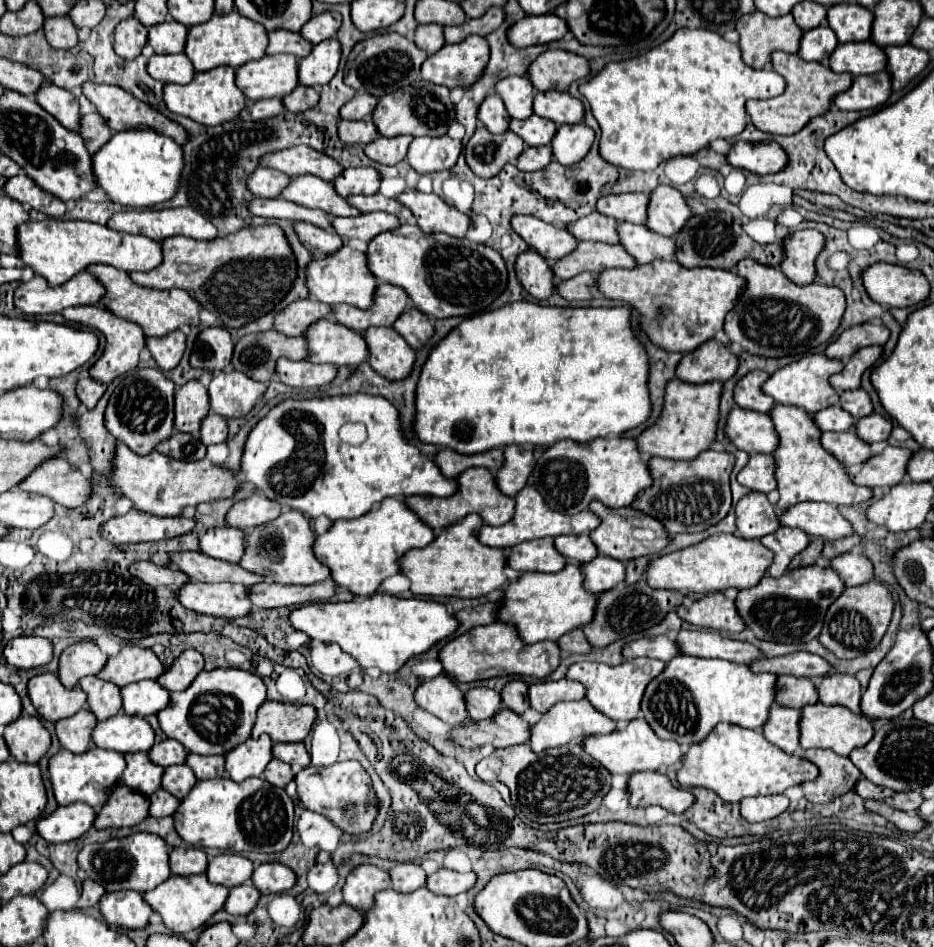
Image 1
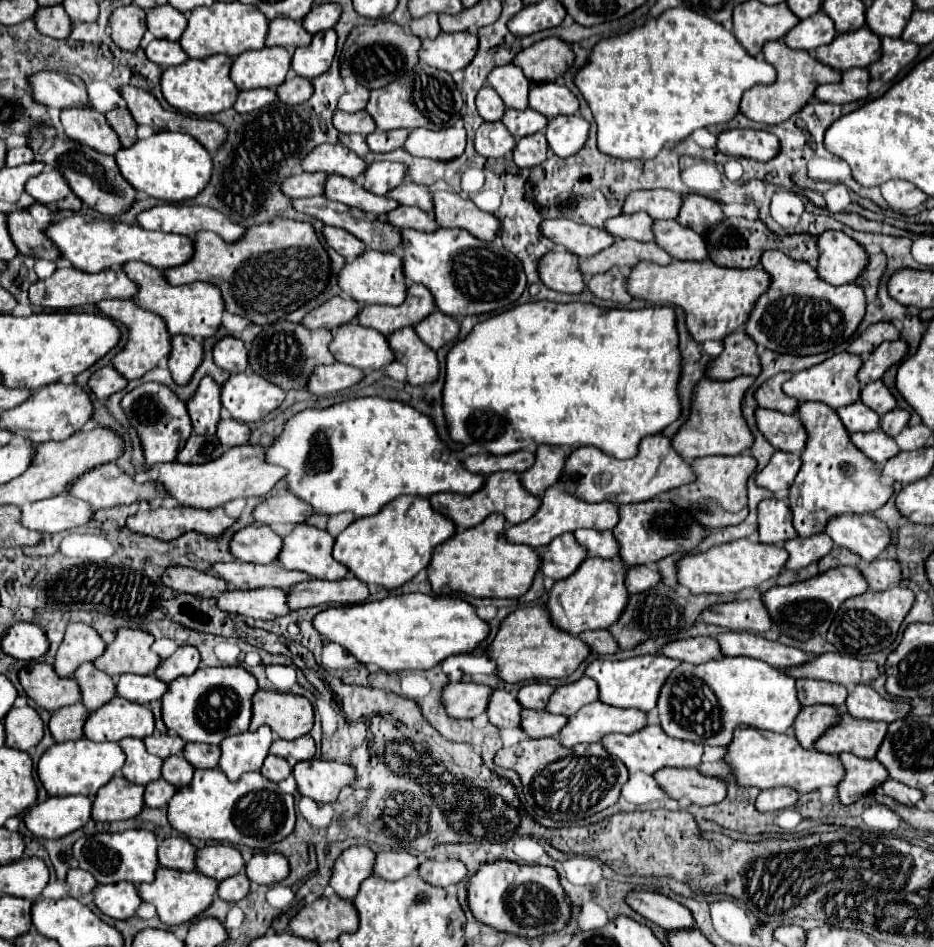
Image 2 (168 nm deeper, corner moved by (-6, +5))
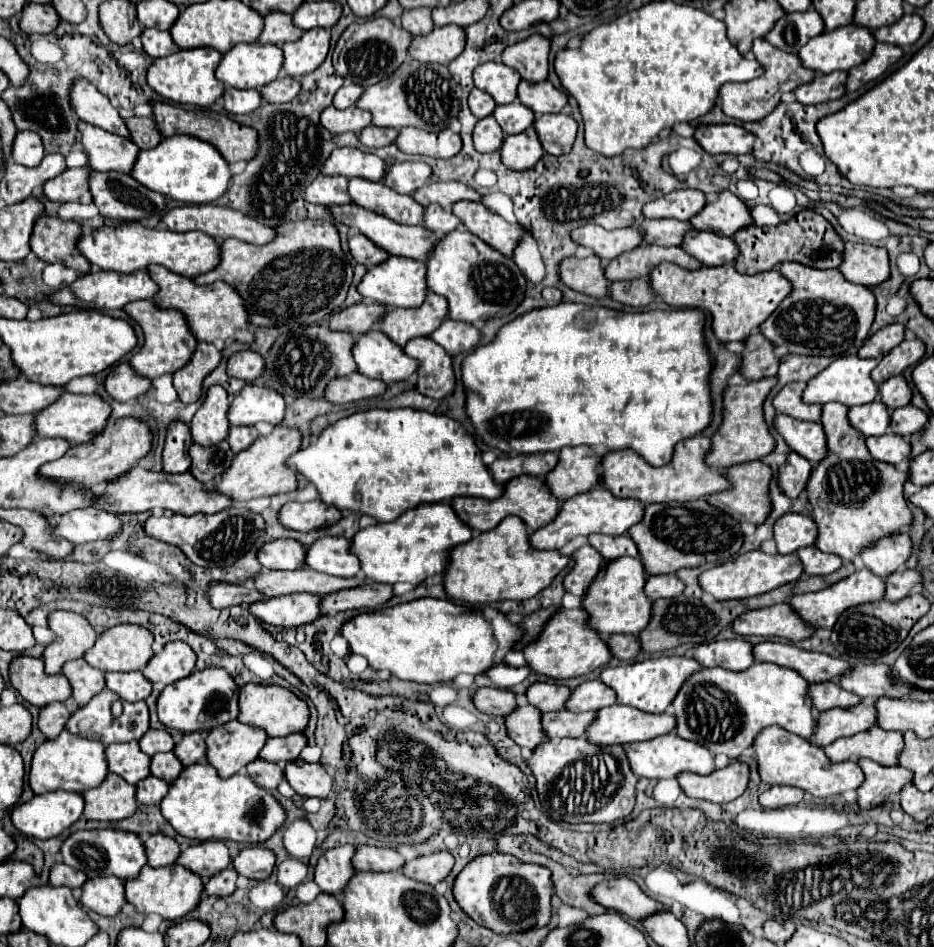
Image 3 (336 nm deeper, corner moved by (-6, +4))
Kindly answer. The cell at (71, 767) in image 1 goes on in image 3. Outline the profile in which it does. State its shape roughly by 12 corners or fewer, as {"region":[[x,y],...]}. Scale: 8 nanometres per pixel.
{"region":[[62,730],[36,748],[34,794],[100,786],[104,746]]}

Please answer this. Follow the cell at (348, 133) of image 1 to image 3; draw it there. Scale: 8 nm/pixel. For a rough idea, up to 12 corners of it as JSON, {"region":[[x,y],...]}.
{"region":[[328,106],[320,124],[332,134],[360,132],[370,124],[370,112],[350,106]]}

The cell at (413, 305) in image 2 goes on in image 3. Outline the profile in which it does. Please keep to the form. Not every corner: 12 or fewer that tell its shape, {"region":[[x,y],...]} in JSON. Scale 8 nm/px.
{"region":[[444,296],[394,308],[378,322],[390,340],[430,336],[448,316]]}

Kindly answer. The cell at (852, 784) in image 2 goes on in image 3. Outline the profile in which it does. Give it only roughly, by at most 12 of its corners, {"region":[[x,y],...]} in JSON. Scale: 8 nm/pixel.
{"region":[[860,760],[864,784],[858,788],[862,810],[882,806],[912,782],[902,766]]}

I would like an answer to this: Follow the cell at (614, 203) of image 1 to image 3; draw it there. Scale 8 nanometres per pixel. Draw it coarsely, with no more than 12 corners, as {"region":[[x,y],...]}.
{"region":[[674,190],[644,206],[646,218],[690,220],[706,206],[700,190]]}

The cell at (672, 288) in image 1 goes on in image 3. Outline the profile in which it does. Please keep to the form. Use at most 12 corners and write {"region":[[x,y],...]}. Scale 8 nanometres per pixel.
{"region":[[664,262],[652,290],[710,312],[720,342],[746,340],[790,294],[778,270],[686,270]]}

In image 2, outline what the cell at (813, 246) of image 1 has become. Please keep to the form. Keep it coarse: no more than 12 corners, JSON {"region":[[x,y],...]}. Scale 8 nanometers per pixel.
{"region":[[824,231],[818,277],[852,283],[866,251],[842,231]]}

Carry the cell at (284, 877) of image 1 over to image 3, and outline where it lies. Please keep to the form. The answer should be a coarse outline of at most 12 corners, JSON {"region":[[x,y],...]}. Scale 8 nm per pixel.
{"region":[[250,846],[232,858],[238,874],[266,880],[276,864],[274,852]]}

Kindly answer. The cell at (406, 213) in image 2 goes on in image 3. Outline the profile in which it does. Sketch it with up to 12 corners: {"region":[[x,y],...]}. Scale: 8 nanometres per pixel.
{"region":[[440,204],[426,208],[426,228],[450,234],[462,222]]}

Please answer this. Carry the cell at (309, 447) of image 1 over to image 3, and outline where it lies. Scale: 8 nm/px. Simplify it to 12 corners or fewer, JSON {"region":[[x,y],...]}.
{"region":[[414,408],[342,418],[286,464],[338,510],[392,522],[496,500],[460,422]]}

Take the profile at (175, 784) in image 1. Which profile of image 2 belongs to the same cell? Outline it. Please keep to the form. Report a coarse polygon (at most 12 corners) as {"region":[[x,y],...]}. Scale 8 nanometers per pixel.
{"region":[[172,755],[162,765],[162,777],[182,789],[190,783],[194,767]]}

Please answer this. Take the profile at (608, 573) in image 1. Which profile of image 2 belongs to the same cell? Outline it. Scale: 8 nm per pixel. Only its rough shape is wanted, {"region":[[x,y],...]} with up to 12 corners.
{"region":[[652,565],[626,567],[628,593],[640,593],[660,581]]}

